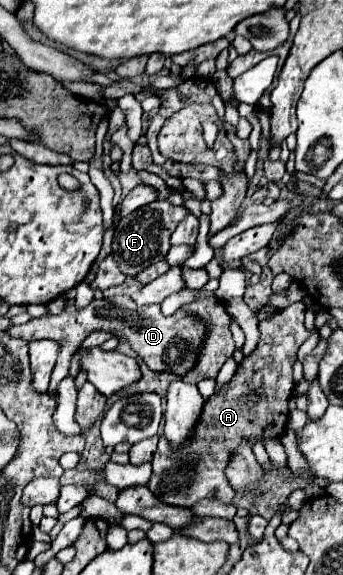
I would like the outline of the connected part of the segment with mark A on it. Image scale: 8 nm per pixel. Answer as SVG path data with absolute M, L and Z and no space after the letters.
M292 303L286 309L280 309L272 317L260 321L258 329L260 341L254 353L244 357L232 379L204 401L202 413L190 433L188 445L180 445L174 449L170 441L160 435L158 451L152 459L154 471L148 481L150 491L160 501L180 507L192 507L202 499L232 503L236 491L230 487L224 471L242 441L248 441L248 445L252 447L256 441L266 443L270 439L280 439L286 431L288 399L294 389L292 365L296 361L296 351L312 333L318 333L318 329L308 331L304 327L302 303Z

